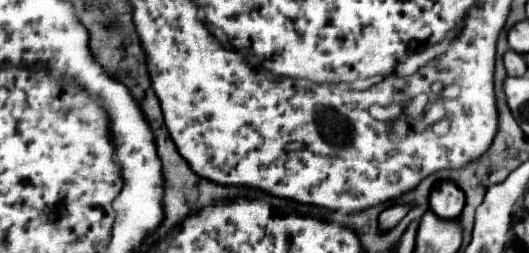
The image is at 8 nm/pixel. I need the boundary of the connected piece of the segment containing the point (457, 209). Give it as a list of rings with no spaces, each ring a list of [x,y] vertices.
[[[442,181],[430,193],[430,209],[442,219],[456,219],[462,213],[466,197],[452,181]]]

